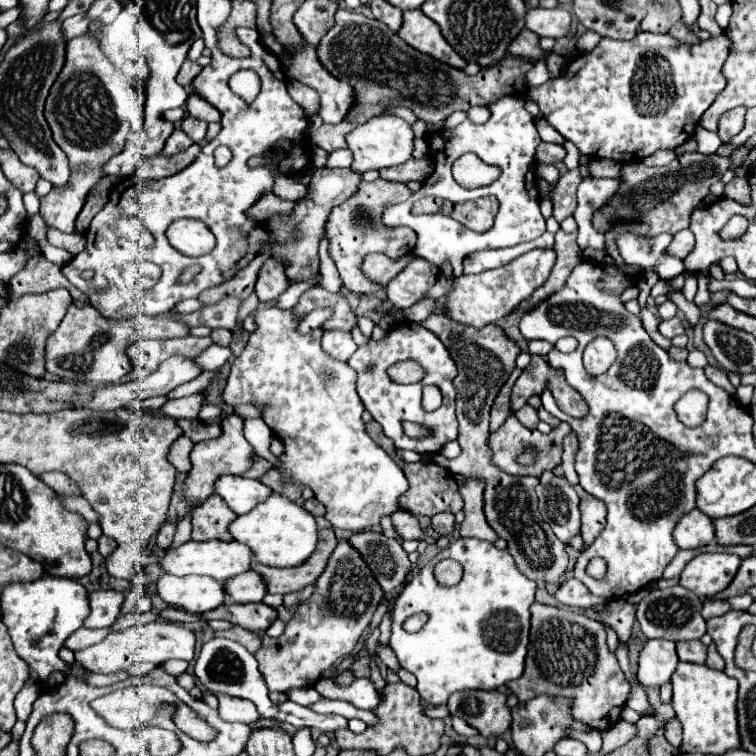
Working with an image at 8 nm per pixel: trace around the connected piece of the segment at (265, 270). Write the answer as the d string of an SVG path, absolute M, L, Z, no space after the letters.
M268 259L258 273L254 293L260 299L260 303L272 303L288 289L288 285L290 283L286 273L282 273L282 269L274 269L274 265L270 265L270 259Z

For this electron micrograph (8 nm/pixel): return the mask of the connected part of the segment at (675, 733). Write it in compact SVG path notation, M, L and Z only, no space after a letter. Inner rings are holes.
M676 719L668 721L666 727L664 727L664 737L666 737L666 741L668 741L670 745L680 747L680 741L682 741L682 725L680 725Z

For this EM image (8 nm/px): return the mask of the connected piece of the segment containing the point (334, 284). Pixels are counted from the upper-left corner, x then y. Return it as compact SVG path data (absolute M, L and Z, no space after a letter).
M326 233L322 235L322 241L320 241L320 287L324 287L326 291L332 291L332 293L342 291L342 281L340 281L336 265L328 253Z

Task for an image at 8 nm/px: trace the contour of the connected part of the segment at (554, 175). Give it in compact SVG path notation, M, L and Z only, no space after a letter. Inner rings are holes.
M544 163L538 165L538 175L542 179L546 179L548 183L556 183L558 177L560 177L560 173L558 173L558 169L554 165L544 165Z

